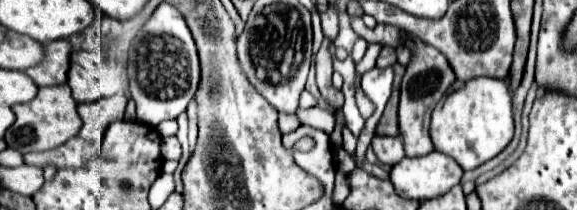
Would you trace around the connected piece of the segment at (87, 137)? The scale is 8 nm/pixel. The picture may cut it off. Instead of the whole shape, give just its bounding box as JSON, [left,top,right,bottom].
[25,94,127,168]

